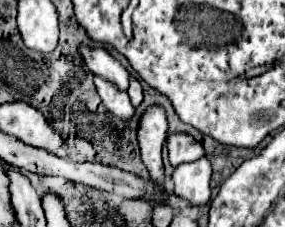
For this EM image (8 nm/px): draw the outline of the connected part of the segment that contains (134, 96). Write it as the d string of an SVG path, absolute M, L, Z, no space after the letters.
M130 75L128 95L130 95L130 101L132 101L132 105L134 105L134 107L138 107L138 105L142 103L142 85L140 85L140 81L138 81L134 75Z

